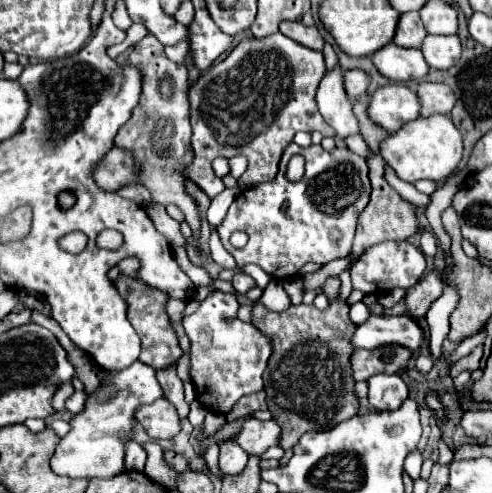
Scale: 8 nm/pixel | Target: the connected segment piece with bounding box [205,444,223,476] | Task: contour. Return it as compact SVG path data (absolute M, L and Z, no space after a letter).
M211 444L211 446L205 450L205 462L207 462L207 466L209 466L209 470L211 470L213 474L223 476L223 474L219 472L219 468L217 468L217 452L215 452L215 450L219 450L217 444Z

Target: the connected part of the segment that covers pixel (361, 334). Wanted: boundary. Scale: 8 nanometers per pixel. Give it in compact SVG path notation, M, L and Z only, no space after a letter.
M371 313L371 318L357 326L351 344L355 348L381 348L389 344L397 344L403 348L409 348L411 352L417 352L419 342L427 336L427 330L421 328L413 318L401 314L401 316L385 316Z

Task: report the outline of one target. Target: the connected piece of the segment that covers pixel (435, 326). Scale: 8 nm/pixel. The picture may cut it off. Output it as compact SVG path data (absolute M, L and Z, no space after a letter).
M445 288L443 296L433 302L431 310L427 312L427 326L429 326L429 338L431 338L431 352L433 360L439 360L441 344L449 332L449 314L457 304L457 292L455 288Z

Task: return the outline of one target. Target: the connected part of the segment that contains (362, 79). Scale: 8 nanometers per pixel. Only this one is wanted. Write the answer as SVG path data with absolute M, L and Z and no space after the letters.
M345 70L343 72L343 82L345 82L345 92L351 100L357 100L365 96L367 86L369 86L369 76L363 70Z

